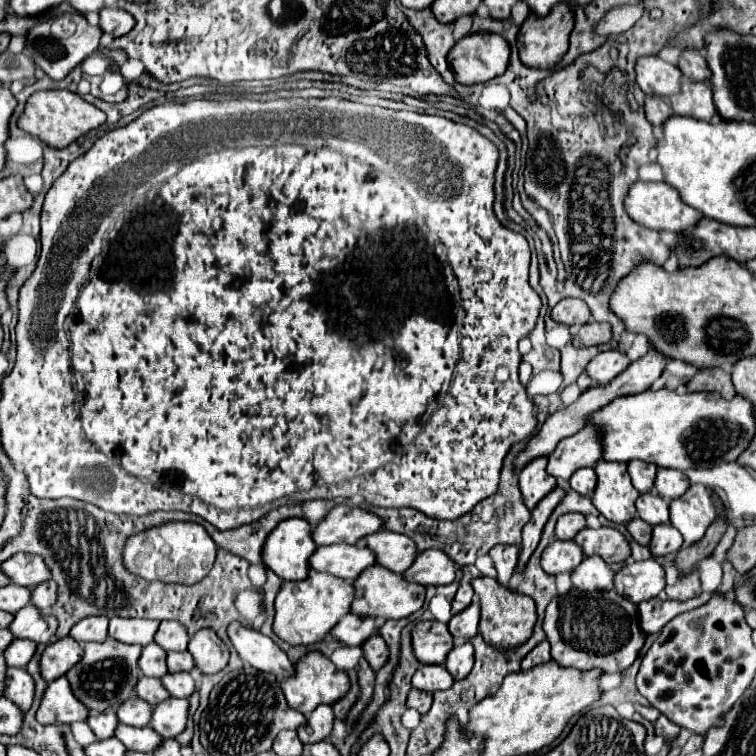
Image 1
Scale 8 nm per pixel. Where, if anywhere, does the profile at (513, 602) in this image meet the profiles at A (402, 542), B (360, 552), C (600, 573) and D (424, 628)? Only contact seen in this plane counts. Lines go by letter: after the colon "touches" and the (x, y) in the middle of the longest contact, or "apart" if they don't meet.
A: apart
B: apart
C: apart
D: apart

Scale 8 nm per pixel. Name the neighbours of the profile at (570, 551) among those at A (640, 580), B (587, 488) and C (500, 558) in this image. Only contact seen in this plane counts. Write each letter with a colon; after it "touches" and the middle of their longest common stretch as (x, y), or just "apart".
A: apart
B: apart
C: apart

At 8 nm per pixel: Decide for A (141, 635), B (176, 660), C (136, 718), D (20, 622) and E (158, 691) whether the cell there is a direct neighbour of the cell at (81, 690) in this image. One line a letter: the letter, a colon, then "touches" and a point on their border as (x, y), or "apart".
A: touches (125, 643)
B: apart
C: touches (125, 701)
D: apart
E: touches (136, 685)

